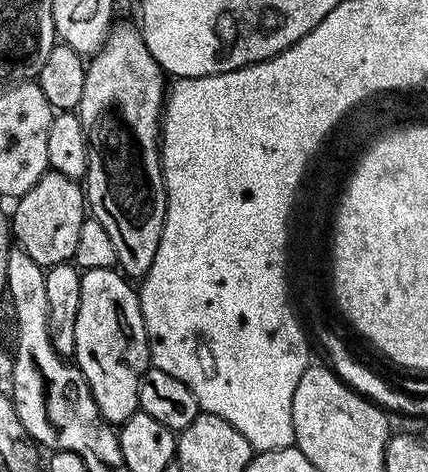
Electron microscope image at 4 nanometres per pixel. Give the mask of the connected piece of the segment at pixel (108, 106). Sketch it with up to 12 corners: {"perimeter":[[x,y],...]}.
{"perimeter":[[135,24],[87,62],[87,208],[129,278],[168,210],[166,74]]}

